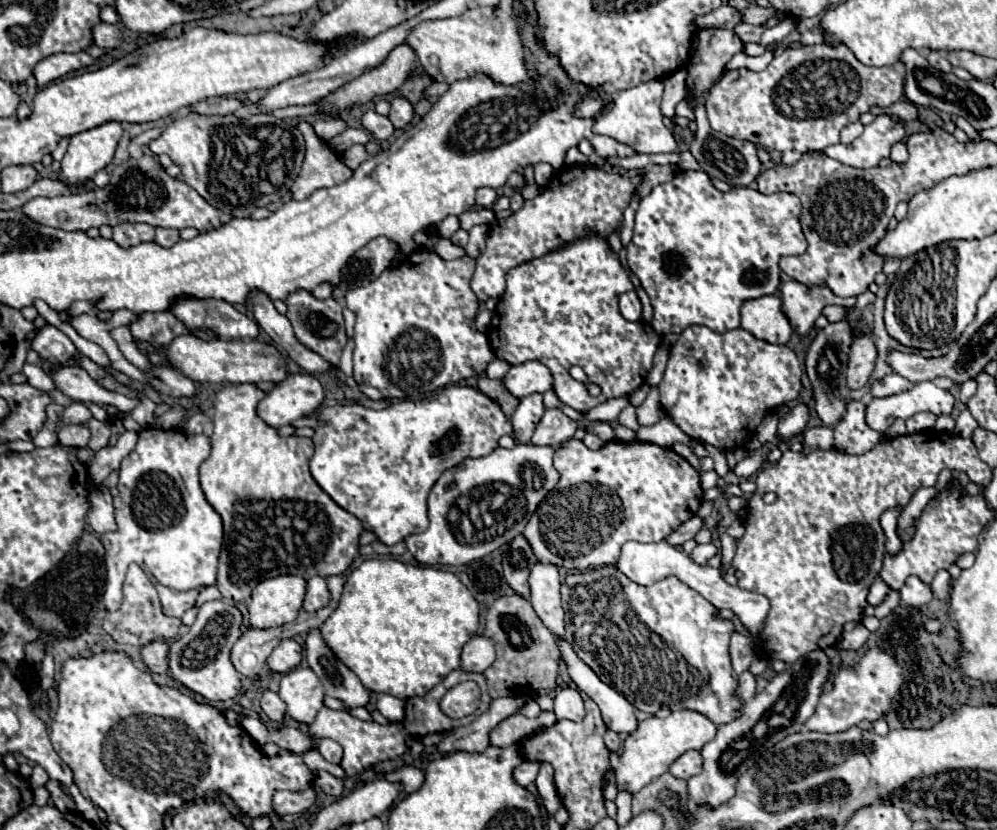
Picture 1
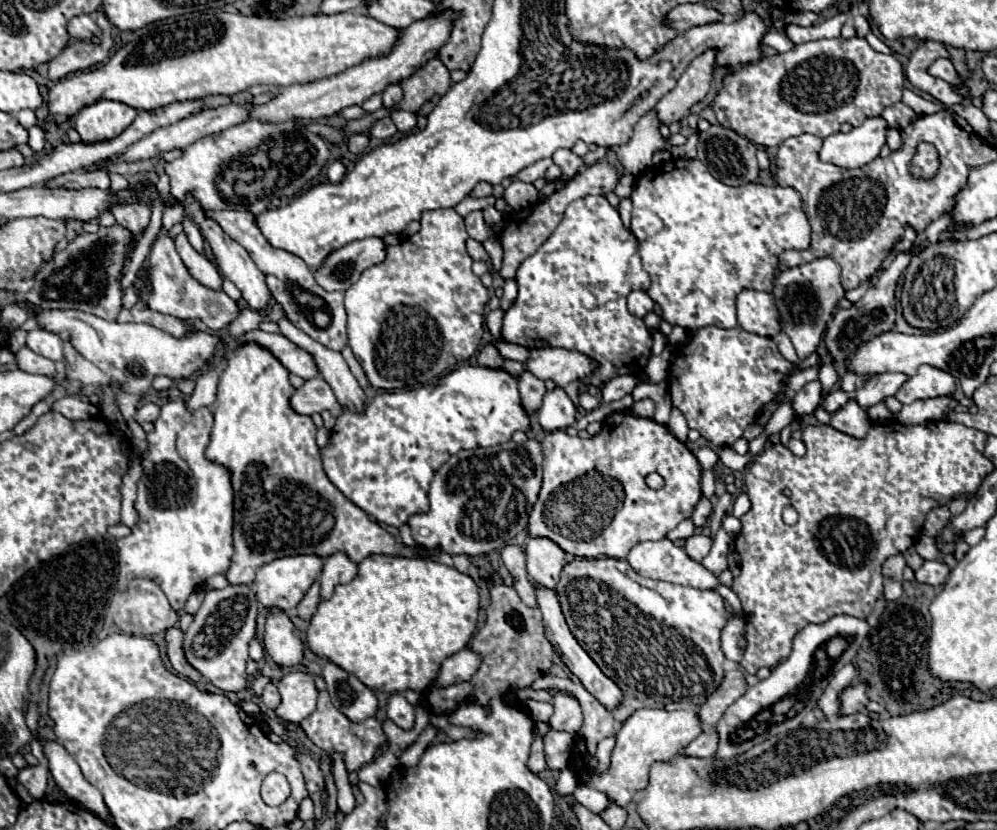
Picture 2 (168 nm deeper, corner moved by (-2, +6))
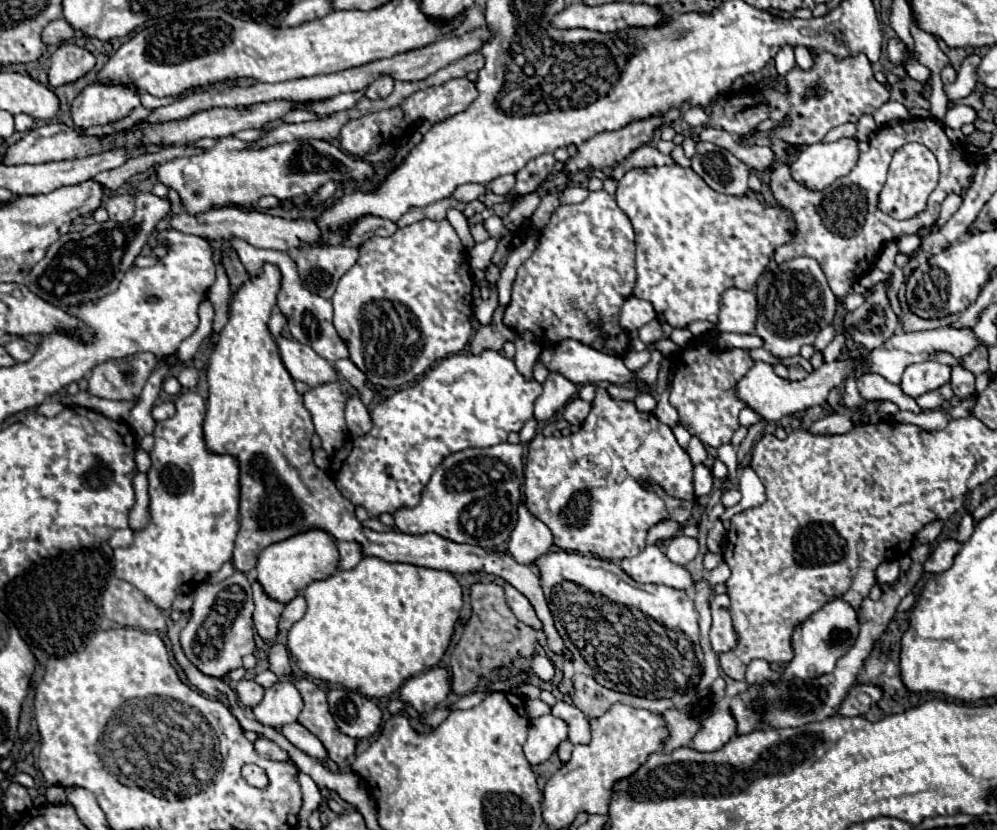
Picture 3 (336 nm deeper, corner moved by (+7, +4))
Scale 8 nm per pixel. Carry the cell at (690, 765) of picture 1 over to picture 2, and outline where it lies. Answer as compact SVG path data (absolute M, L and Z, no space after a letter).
M715 729L703 731L699 737L695 737L685 747L685 755L691 755L691 757L713 757L715 751L717 751L717 743L719 743L719 737L717 737Z

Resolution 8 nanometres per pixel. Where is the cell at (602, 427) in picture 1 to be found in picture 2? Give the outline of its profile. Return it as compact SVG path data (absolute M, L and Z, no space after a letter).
M557 385L553 391L545 393L537 421L545 431L567 429L575 423L575 405L563 387Z

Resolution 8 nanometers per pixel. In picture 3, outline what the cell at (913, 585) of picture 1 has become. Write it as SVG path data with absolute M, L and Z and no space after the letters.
M946 539L942 543L936 545L936 549L930 553L928 561L924 563L924 571L926 573L942 573L952 565L954 555L960 551L960 543L954 539Z

